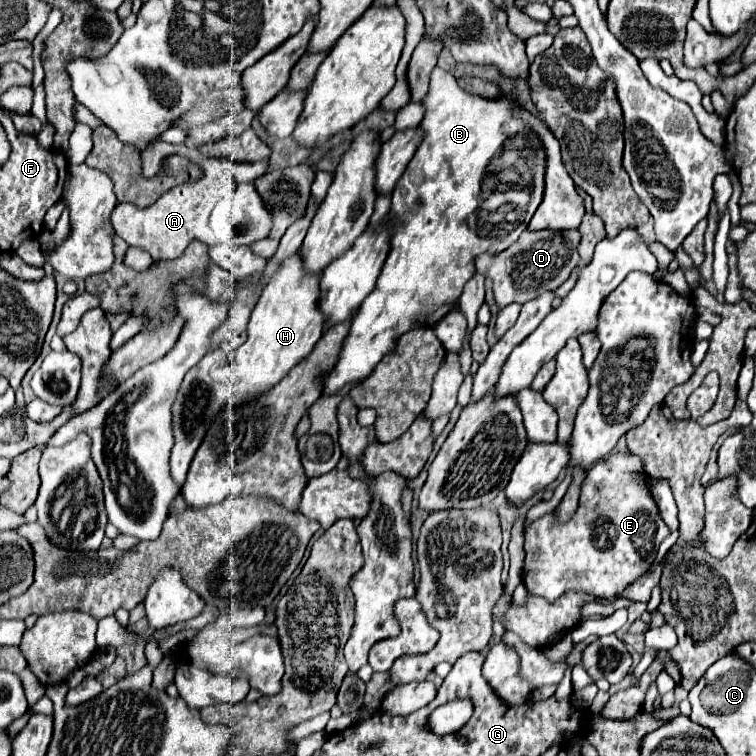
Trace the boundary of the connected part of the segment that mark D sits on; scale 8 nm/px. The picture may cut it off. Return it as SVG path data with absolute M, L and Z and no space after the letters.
M525 231L511 247L503 253L483 253L477 257L477 273L491 279L493 295L499 307L507 307L511 303L525 303L533 297L549 289L557 289L571 273L571 269L579 263L577 257L577 231Z

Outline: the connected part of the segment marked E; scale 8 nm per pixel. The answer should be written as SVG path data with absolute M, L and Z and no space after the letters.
M615 453L589 469L589 479L581 487L581 501L575 517L567 523L557 523L553 515L543 515L525 529L525 567L523 583L529 593L547 601L557 601L567 591L583 591L589 595L615 599L619 597L637 577L641 577L653 563L661 541L669 535L667 525L661 521L657 507L653 505L641 459L637 455Z

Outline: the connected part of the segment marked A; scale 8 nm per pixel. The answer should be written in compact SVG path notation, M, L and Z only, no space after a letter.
M155 141L153 145L149 145L147 149L141 151L143 177L153 177L161 169L163 157L173 155L173 153L189 157L195 165L199 165L203 169L203 177L197 181L185 181L185 183L169 189L153 205L149 205L145 209L137 207L133 203L119 203L117 209L113 211L113 227L117 229L117 235L123 237L127 241L127 245L141 247L147 253L151 253L153 261L179 257L193 239L201 239L209 247L213 247L218 240L215 241L215 235L209 229L207 219L209 219L209 213L215 207L215 203L219 199L229 199L229 196L226 198L225 193L230 193L230 197L233 197L237 183L253 183L257 177L261 177L265 173L265 167L267 167L267 161L237 163L237 161L229 161L229 159L211 159L211 157L201 155L201 151L197 147L191 147L185 143L171 145L165 141Z

